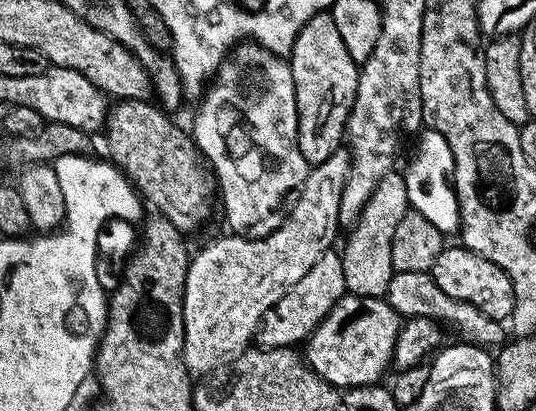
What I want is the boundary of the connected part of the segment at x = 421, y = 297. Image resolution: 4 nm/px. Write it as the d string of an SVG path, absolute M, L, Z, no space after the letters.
M426 271L421 273L401 273L394 272L389 281L389 289L385 296L387 303L400 317L429 317L438 321L440 324L446 325L448 328L456 327L460 331L464 340L470 341L475 345L491 345L487 343L495 343L499 345L504 342L505 327L498 319L490 319L485 313L481 313L472 303L465 301L457 301L457 297L449 297L449 293L445 293L441 289L441 285L437 285L435 278Z

